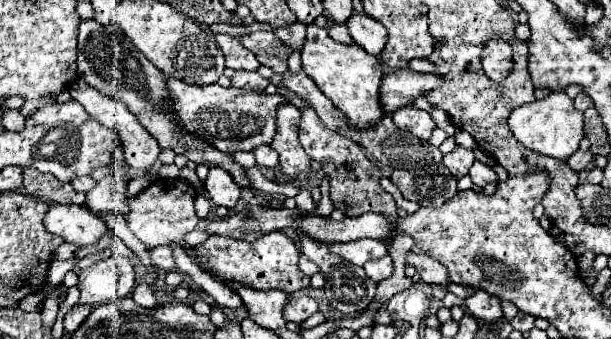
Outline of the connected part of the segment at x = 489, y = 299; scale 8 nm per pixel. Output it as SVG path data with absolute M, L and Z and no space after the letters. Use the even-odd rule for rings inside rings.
M476 291L472 297L468 297L464 301L464 307L472 317L476 317L480 321L486 321L486 323L492 323L492 321L502 317L500 299L488 295L484 291Z

